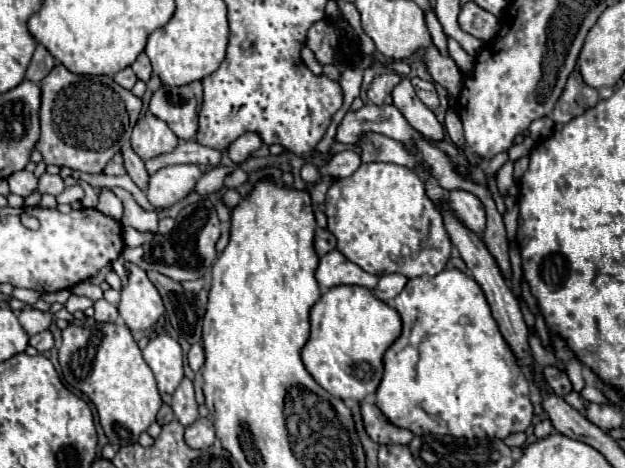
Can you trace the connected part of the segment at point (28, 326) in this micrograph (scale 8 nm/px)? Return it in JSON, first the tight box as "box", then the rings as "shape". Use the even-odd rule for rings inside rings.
{"box":[19,307,51,335],"shape":[[[27,307],[19,313],[19,323],[27,331],[27,335],[41,333],[41,331],[49,329],[49,325],[51,325],[51,311],[39,311],[39,309]]]}

